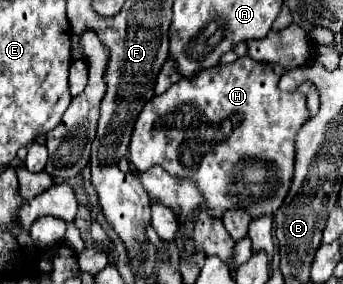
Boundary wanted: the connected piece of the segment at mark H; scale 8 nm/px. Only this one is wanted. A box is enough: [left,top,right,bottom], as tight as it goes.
[130,56,308,218]

